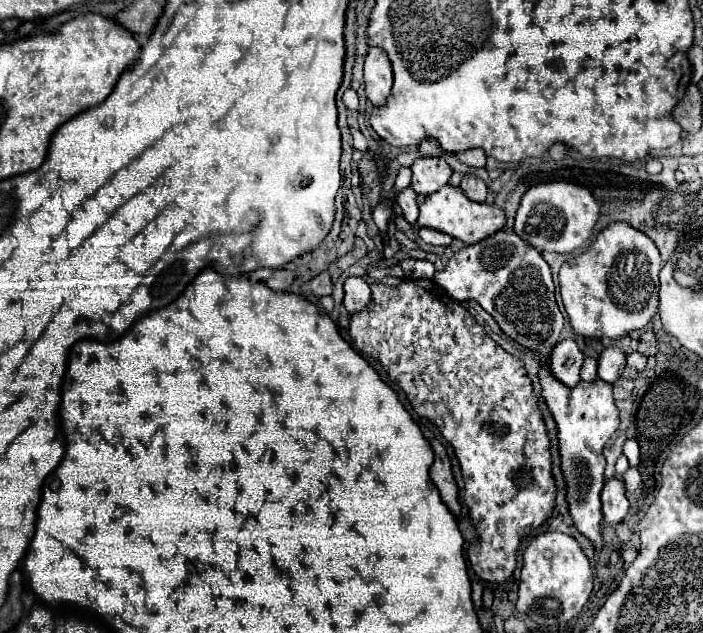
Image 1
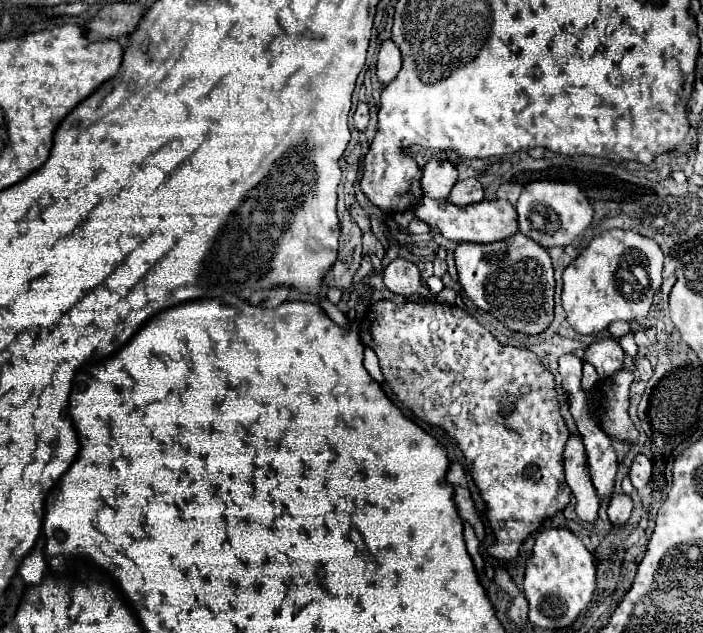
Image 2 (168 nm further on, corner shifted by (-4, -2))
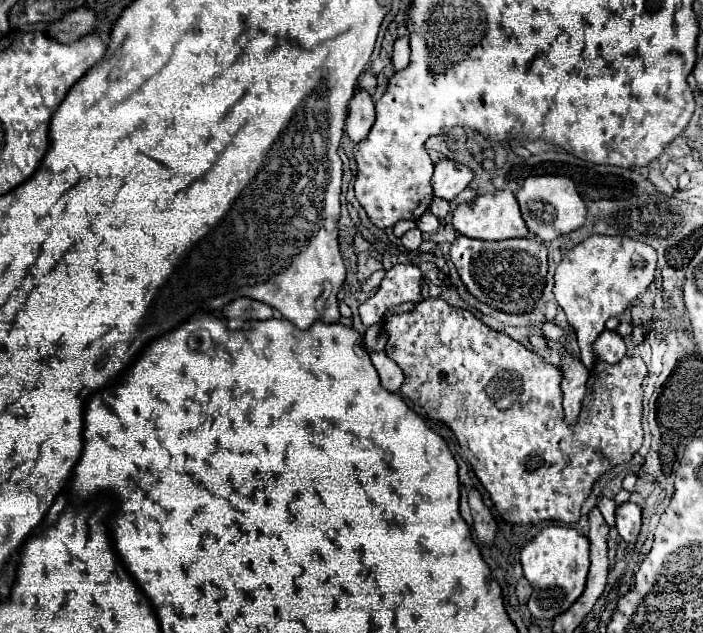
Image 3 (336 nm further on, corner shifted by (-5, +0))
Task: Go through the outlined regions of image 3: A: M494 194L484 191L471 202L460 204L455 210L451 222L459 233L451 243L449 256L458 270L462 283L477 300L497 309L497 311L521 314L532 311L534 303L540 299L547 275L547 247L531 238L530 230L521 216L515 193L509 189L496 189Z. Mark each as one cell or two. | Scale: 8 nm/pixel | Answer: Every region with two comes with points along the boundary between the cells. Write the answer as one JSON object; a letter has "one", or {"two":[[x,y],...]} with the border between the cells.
{"A":{"two":[[459,235],[487,240],[529,237]]}}

